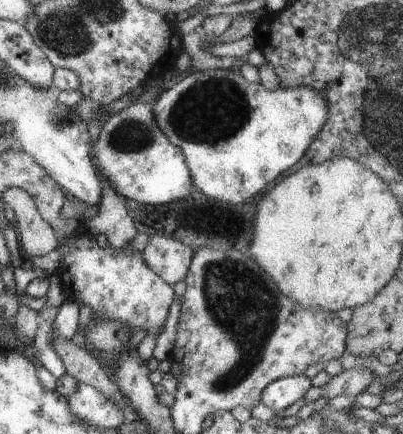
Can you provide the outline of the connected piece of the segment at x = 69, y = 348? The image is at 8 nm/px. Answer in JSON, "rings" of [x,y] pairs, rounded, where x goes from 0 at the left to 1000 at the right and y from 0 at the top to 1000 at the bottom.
{"rings":[[[136,758],[127,765],[124,790],[156,832],[164,859],[181,873],[256,903],[266,919],[283,924],[303,945],[333,947],[295,889],[275,876],[270,855],[246,839],[233,818],[191,797],[176,779],[149,774]]]}

